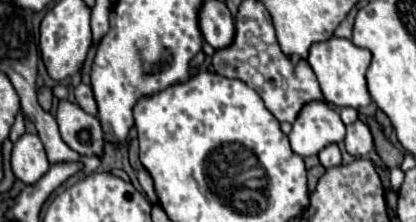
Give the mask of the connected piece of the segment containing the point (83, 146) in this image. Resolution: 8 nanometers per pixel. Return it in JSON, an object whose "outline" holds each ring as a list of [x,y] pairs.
{"outline":[[[64,99],[58,103],[56,121],[60,125],[60,135],[64,143],[84,157],[102,155],[104,139],[100,121],[94,115],[78,109],[76,103]]]}

